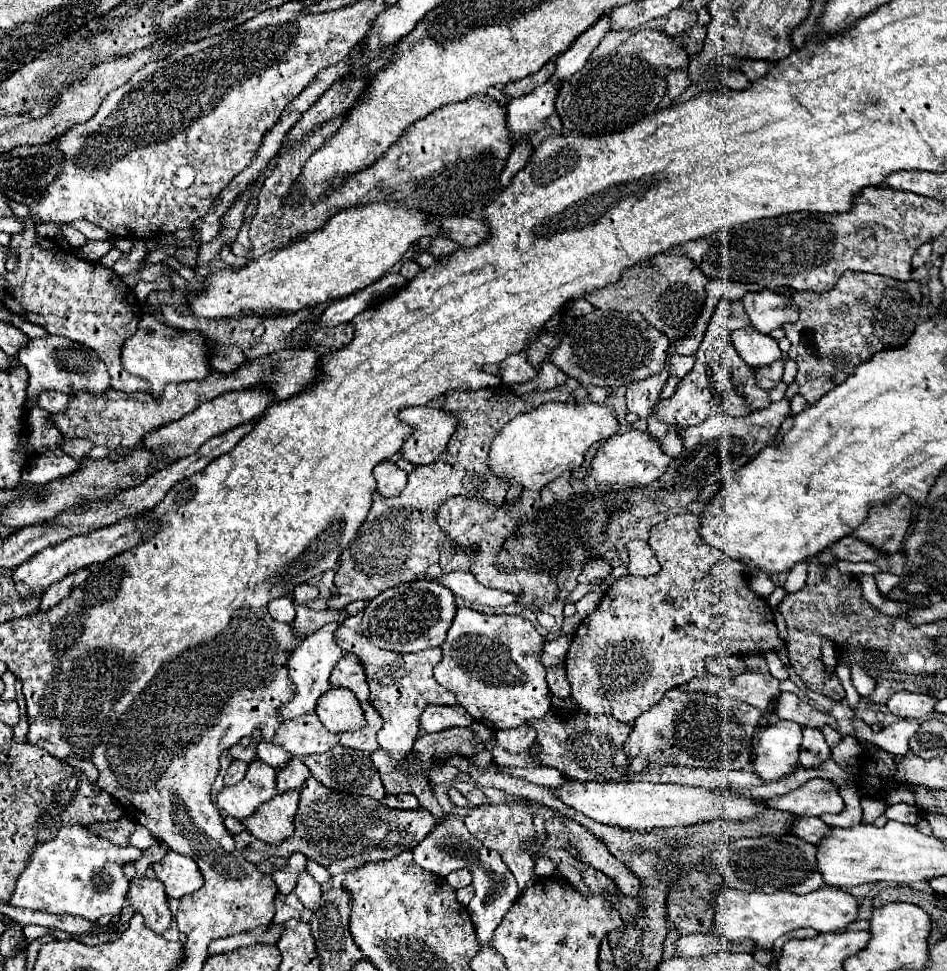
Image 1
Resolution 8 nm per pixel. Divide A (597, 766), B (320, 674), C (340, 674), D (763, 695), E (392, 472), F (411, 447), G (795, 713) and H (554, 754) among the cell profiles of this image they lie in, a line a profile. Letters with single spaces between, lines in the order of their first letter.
A H
B
C
D
E
F
G

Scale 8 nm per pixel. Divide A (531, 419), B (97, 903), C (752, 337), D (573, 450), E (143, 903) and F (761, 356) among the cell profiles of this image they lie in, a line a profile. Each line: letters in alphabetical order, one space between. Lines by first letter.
A D
B
C F
E

